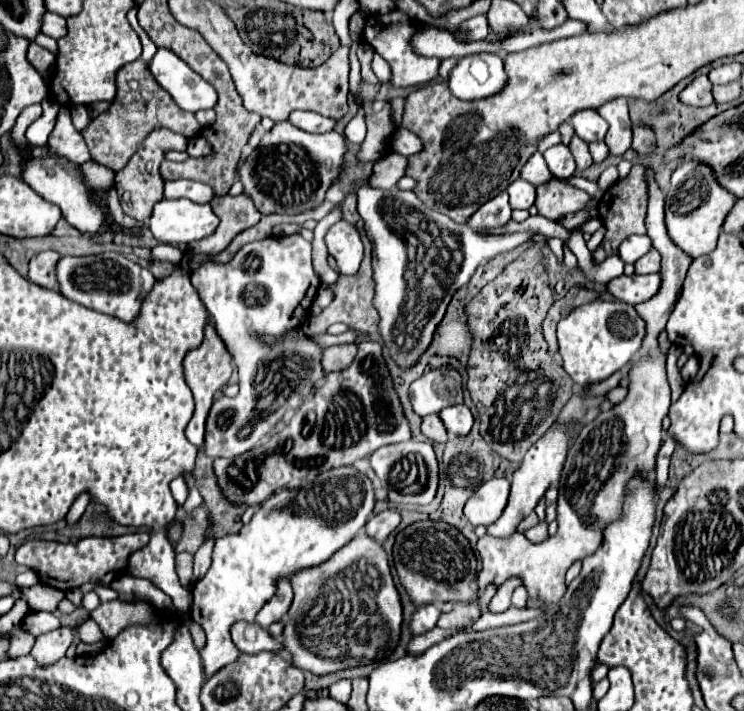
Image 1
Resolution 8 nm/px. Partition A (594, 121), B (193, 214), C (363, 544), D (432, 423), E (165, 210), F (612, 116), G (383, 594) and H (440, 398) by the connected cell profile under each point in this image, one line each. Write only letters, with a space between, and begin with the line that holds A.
A
B E
C G
D
F
H

